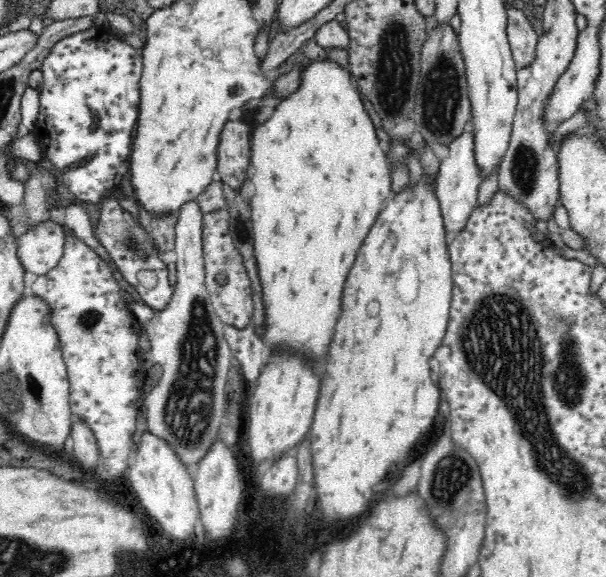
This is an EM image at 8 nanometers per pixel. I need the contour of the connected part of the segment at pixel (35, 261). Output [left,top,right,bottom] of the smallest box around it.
[17,219,65,275]

